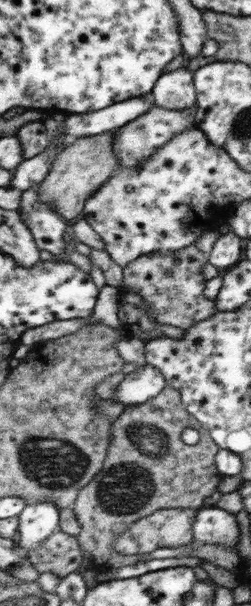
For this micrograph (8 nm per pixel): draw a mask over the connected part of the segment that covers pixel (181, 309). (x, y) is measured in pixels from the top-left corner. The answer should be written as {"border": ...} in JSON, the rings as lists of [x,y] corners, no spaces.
{"border":[[[189,245],[181,252],[169,253],[169,255],[146,253],[138,257],[132,264],[123,268],[123,284],[128,291],[141,295],[152,311],[146,311],[132,304],[121,304],[119,321],[130,325],[137,323],[140,316],[148,316],[152,321],[174,325],[186,331],[195,323],[219,313],[215,300],[203,296],[207,281],[200,271],[207,261],[209,261],[209,253],[198,250],[195,245]]]}

